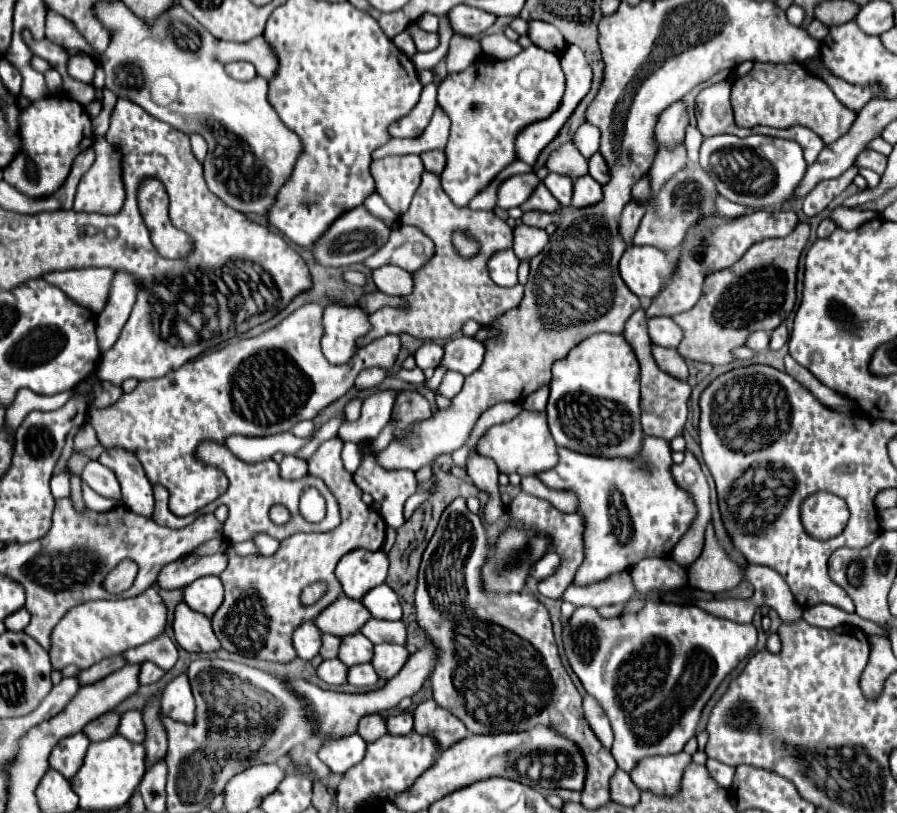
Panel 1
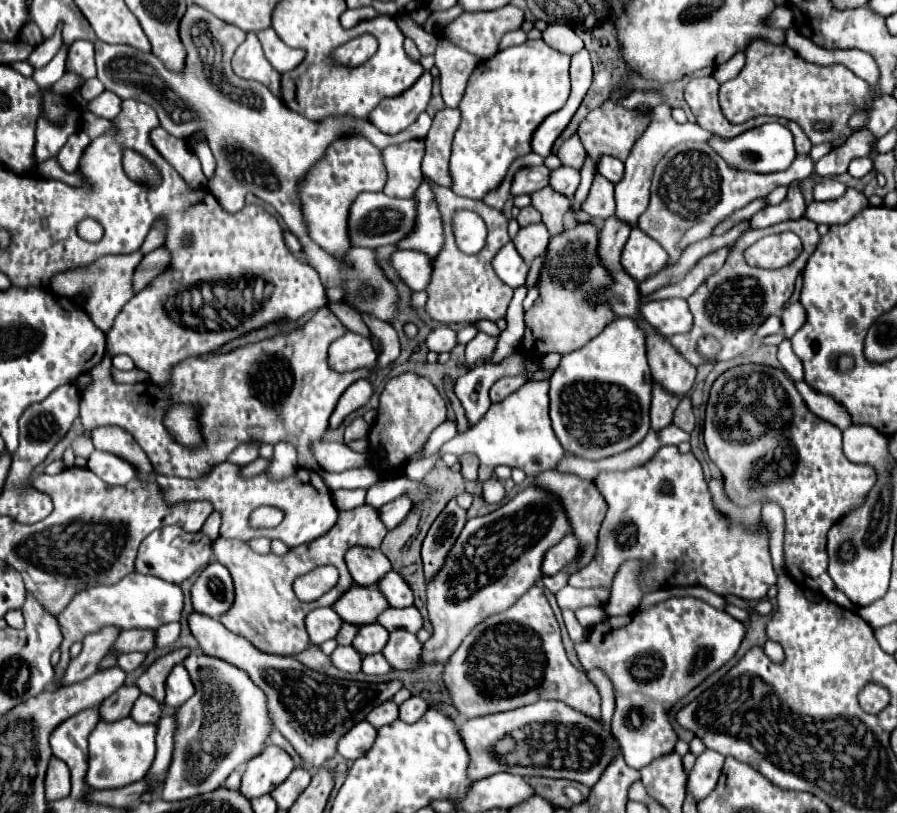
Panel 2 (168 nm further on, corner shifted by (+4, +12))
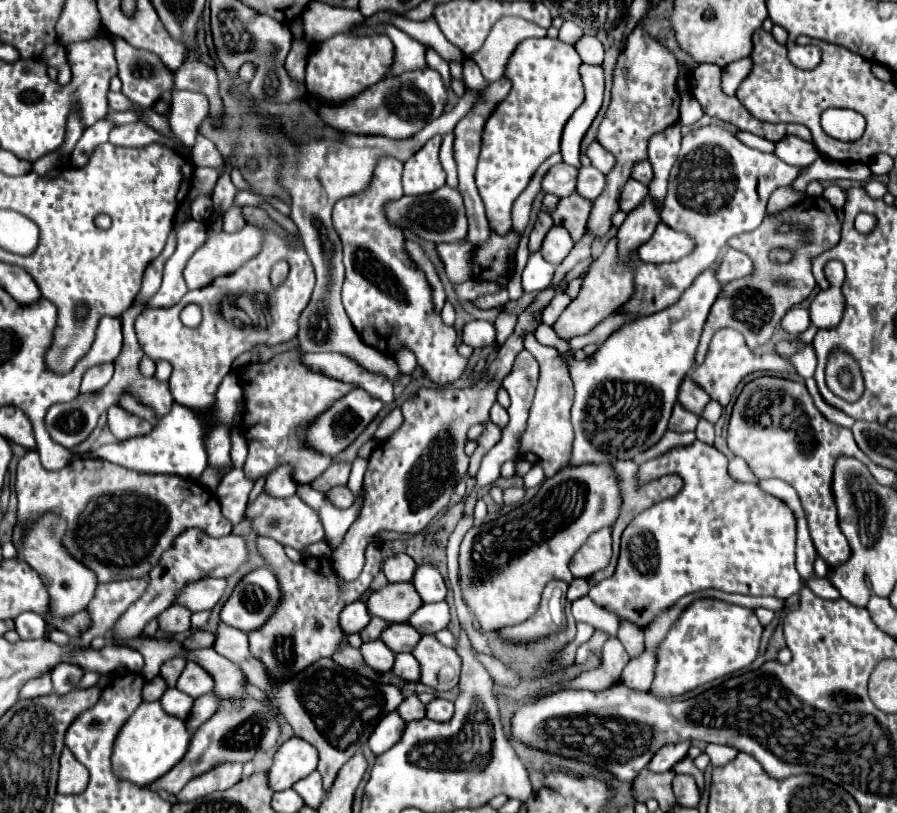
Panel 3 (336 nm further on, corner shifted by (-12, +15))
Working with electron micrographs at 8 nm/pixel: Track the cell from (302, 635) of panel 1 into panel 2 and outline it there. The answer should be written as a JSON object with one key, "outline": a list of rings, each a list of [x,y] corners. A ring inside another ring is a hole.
{"outline":[[[322,607],[322,609],[310,611],[306,615],[304,623],[306,623],[310,643],[320,645],[320,643],[336,637],[336,633],[338,633],[338,629],[342,625],[342,619],[330,607]]]}

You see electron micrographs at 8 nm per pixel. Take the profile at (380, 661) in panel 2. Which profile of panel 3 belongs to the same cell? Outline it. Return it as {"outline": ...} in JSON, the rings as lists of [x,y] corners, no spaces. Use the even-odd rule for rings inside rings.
{"outline":[[[396,654],[396,662],[394,662],[392,672],[408,682],[420,680],[420,664],[412,654]]]}

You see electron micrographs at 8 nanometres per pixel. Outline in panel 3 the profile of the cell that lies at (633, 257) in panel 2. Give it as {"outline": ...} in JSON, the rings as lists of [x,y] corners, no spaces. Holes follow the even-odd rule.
{"outline":[[[660,222],[652,238],[644,246],[640,246],[638,256],[642,262],[662,264],[688,256],[692,248],[694,248],[694,240],[686,232],[676,232],[668,228],[664,222]]]}

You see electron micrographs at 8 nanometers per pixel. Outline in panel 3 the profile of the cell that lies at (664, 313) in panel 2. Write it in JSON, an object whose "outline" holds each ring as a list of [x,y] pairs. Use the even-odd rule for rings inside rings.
{"outline":[[[716,268],[704,270],[674,306],[624,324],[588,360],[568,356],[566,364],[576,390],[572,406],[576,438],[568,466],[632,460],[662,438],[678,388],[694,368],[702,326],[720,288]]]}

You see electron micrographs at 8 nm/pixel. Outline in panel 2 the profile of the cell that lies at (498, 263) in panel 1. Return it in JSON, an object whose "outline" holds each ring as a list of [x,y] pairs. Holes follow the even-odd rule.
{"outline":[[[506,243],[492,259],[492,267],[496,271],[496,275],[510,287],[518,287],[526,281],[526,273],[528,273],[528,265],[524,263],[524,259],[520,257],[520,253],[516,251],[514,243]]]}

